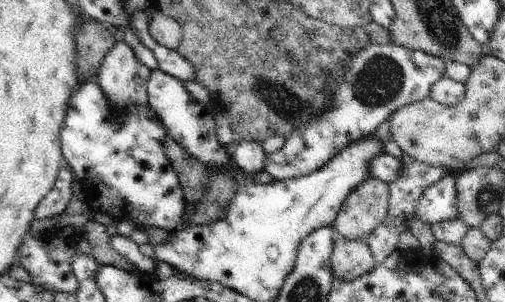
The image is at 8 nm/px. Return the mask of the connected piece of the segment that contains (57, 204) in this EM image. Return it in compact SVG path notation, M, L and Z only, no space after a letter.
M61 166L53 189L41 199L35 211L35 220L61 217L65 214L65 209L73 196L72 183L74 180L74 171Z

